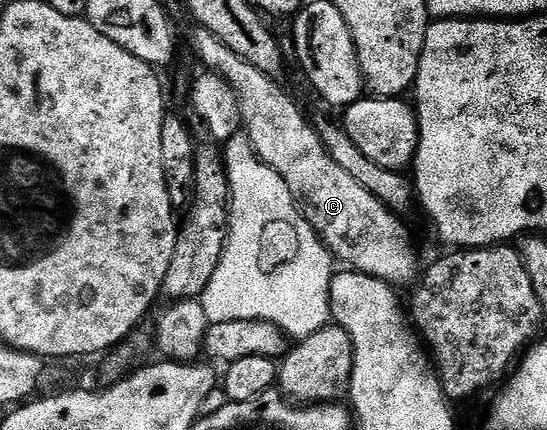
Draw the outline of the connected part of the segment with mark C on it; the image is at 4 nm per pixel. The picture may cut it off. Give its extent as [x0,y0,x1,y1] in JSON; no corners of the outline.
[189,25,419,288]

